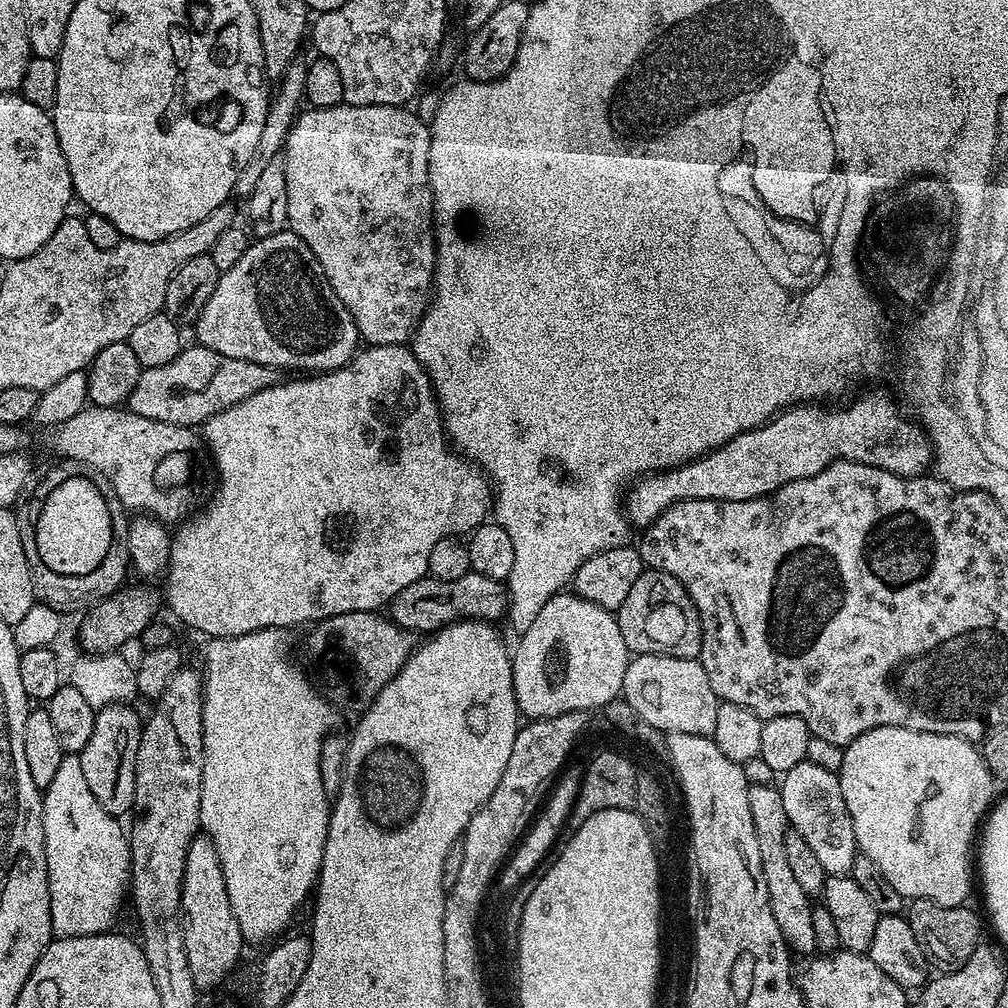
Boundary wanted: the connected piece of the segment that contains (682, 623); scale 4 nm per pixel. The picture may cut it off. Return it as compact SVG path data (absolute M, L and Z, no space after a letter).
M645 570L634 582L626 602L614 613L618 622L618 630L622 630L622 642L626 642L629 653L637 656L673 656L694 660L700 654L700 615L682 582L665 572Z

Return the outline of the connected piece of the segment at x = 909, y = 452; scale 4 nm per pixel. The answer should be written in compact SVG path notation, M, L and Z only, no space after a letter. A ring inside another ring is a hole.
M868 392L865 396L858 397L853 404L836 408L833 412L828 406L817 406L809 402L803 406L785 408L761 428L738 434L729 444L701 459L691 460L681 468L669 468L666 472L657 472L635 481L626 492L626 515L633 529L643 530L656 521L658 514L683 500L753 500L759 496L771 496L782 486L798 478L810 478L839 459L878 466L899 476L923 476L933 467L934 453L927 431L915 419L907 420L900 416L895 402L888 396Z

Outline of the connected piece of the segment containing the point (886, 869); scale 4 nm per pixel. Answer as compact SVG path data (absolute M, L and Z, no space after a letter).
M882 726L863 732L844 748L838 775L859 855L871 858L890 886L909 901L932 900L935 904L958 908L972 892L974 845L978 829L994 800L993 774L986 766L981 749L972 743L963 736Z

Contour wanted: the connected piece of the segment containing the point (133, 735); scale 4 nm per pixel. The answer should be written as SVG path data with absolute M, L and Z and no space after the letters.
M118 703L99 709L94 718L94 731L90 734L90 742L86 742L86 746L78 754L82 775L86 777L94 798L98 798L98 806L102 806L102 810L117 818L123 817L123 812L132 812L136 793L136 759L142 716L132 707L131 703Z

